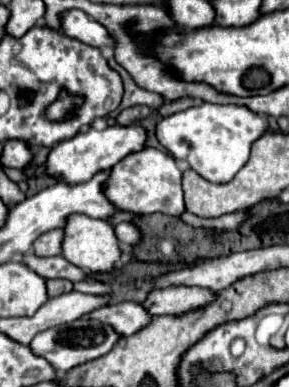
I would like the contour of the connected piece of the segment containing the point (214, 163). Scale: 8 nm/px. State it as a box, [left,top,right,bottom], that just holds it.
[157,102,269,184]

